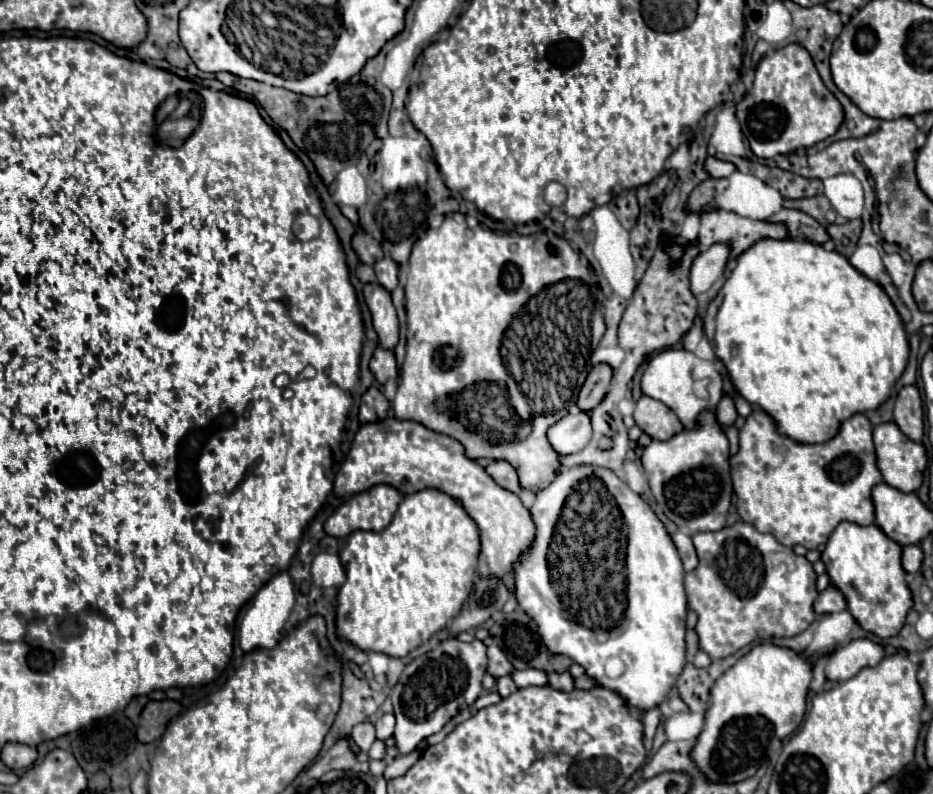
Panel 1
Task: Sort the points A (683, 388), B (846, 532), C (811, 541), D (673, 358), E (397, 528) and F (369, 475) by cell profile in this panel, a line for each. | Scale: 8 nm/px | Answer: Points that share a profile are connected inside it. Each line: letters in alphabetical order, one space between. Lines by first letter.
A D
B
C
E
F

